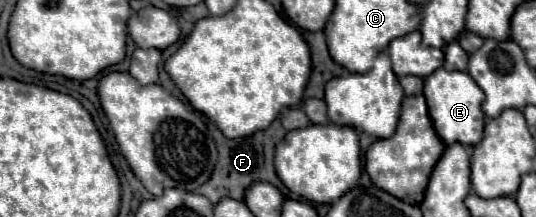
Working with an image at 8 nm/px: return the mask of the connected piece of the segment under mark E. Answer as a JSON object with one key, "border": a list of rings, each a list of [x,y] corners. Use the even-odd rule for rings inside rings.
{"border":[[[437,69],[431,73],[431,77],[425,79],[425,99],[427,99],[427,109],[429,117],[433,119],[435,131],[439,137],[443,137],[445,145],[461,143],[461,145],[477,145],[483,139],[483,125],[485,125],[485,115],[481,111],[483,103],[483,91],[479,85],[471,79],[469,73],[461,71],[447,71],[447,69]]]}

